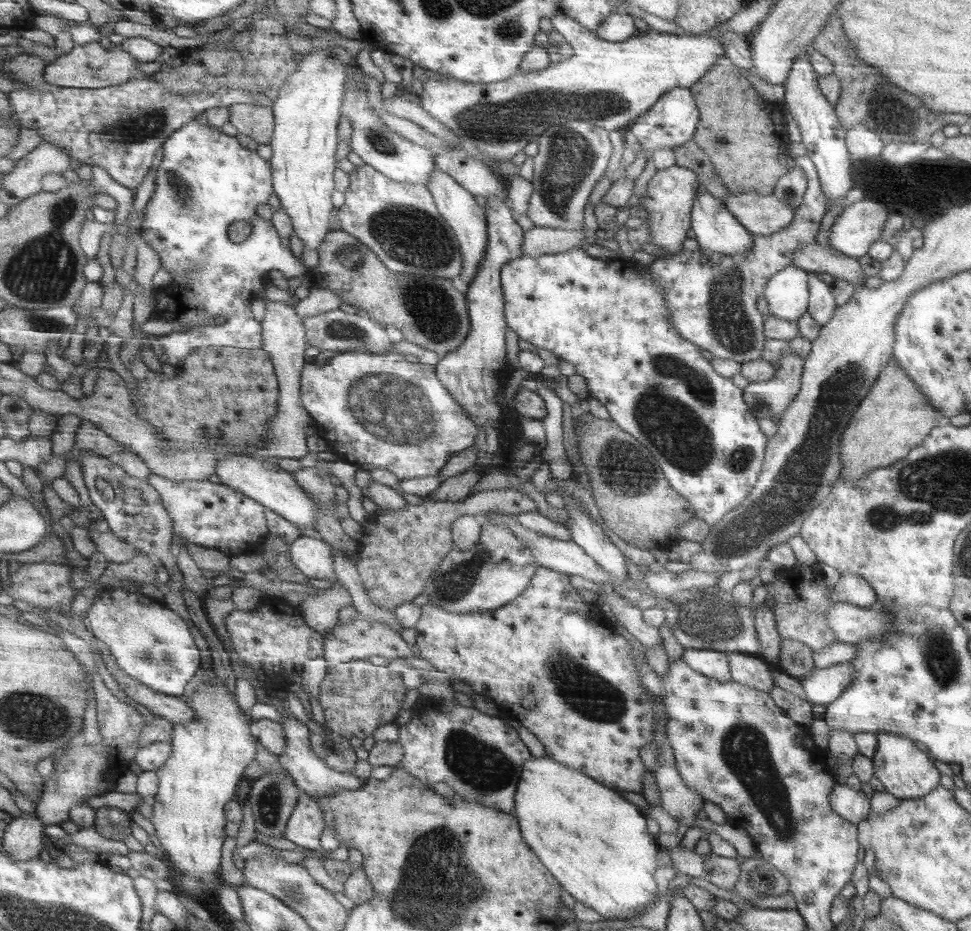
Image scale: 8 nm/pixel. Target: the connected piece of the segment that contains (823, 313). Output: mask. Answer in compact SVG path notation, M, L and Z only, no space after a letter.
M816 272L809 274L808 311L817 324L823 325L830 320L835 311L835 301L831 292L831 284L826 284Z

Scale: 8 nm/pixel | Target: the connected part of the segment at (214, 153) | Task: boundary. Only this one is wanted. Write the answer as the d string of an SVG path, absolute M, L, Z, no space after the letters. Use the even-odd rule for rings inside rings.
M195 119L176 130L165 142L163 150L164 157L155 170L155 191L145 207L145 220L139 232L143 241L161 259L163 268L171 275L171 282L156 289L155 308L152 308L150 318L177 322L177 313L193 309L198 316L197 324L186 330L157 335L157 340L169 356L167 362L179 368L191 353L201 347L264 348L264 326L253 316L252 302L261 288L269 283L269 272L279 270L286 278L309 274L307 265L293 254L291 248L283 246L272 219L263 219L257 214L259 205L269 202L271 192L276 194L272 163L261 158L255 150L241 146L235 136L204 126ZM237 220L251 220L253 224L253 233L245 242L233 242L229 236L231 225ZM189 267L193 267L189 283L179 283L179 274ZM221 315L225 318L224 323L211 323L213 318Z

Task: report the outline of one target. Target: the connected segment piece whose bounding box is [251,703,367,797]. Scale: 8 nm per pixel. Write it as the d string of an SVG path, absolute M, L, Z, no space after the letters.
M256 703L252 706L251 718L255 722L261 719L271 719L283 724L283 729L286 733L287 749L285 749L285 753L281 756L284 759L285 768L295 778L295 784L309 794L309 796L331 797L331 795L335 795L335 791L343 791L345 789L357 790L366 784L367 779L359 778L359 776L355 776L352 773L339 772L339 770L333 770L331 766L327 766L327 762L321 760L313 750L310 740L312 733L309 730L309 726L295 715L285 716L274 705Z

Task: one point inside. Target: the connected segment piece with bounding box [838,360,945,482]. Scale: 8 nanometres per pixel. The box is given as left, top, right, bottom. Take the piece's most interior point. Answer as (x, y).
(893, 417)

